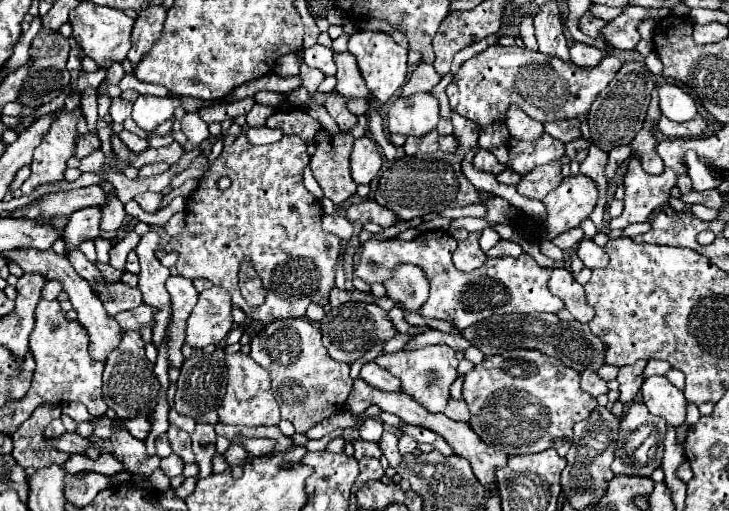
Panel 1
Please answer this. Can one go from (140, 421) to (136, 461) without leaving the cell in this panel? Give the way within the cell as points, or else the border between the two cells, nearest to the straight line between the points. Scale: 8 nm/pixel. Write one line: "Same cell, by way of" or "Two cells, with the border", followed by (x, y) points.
Two cells, with the border (123, 426), (126, 427), (126, 430), (128, 430), (128, 432), (130, 432), (131, 437), (136, 438), (136, 440), (144, 441)

